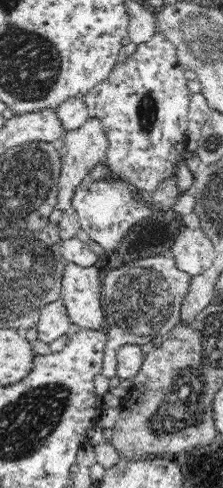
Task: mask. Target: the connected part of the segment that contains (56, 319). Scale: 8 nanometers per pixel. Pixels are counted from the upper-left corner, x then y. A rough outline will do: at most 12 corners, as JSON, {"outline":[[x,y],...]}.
{"outline":[[64,302],[44,306],[35,325],[37,341],[51,344],[68,333]]}

